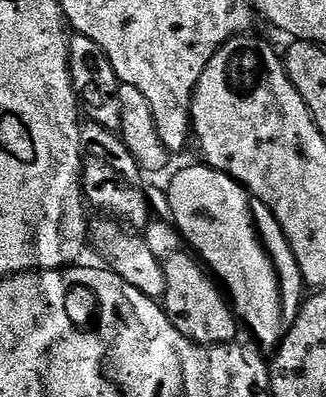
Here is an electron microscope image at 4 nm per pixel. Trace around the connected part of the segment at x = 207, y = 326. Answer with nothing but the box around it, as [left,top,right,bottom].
[163,251,239,344]

